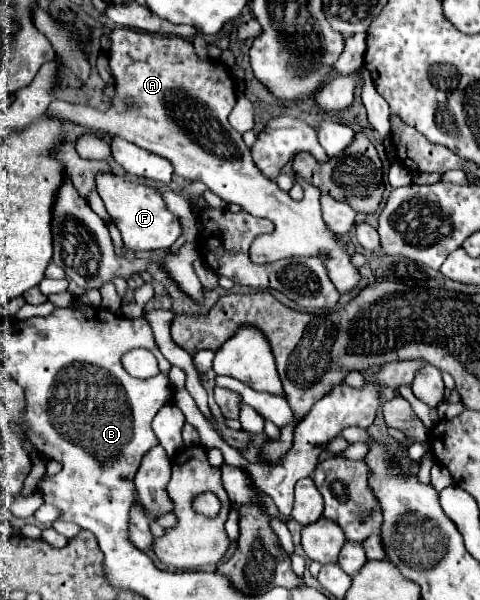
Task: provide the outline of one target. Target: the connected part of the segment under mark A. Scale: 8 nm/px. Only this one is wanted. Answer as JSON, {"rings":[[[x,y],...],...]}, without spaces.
{"rings":[[[117,27],[111,31],[111,43],[109,65],[117,79],[115,103],[105,113],[97,113],[93,109],[83,109],[83,105],[53,101],[45,111],[47,117],[61,123],[83,125],[93,133],[121,137],[149,153],[161,155],[171,161],[175,175],[187,181],[203,181],[227,203],[239,203],[243,211],[271,219],[275,231],[253,241],[249,249],[251,261],[273,263],[287,257],[309,257],[319,249],[325,249],[331,257],[327,261],[329,277],[337,291],[353,293],[359,289],[361,275],[357,267],[351,265],[343,243],[327,231],[321,219],[321,191],[295,175],[305,197],[303,201],[293,201],[277,187],[277,183],[261,175],[241,133],[229,125],[227,115],[237,103],[237,93],[233,93],[233,73],[225,63],[199,59],[193,43],[177,35],[157,35]]]}

